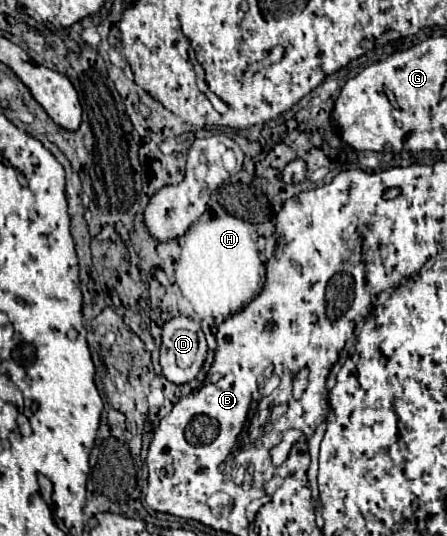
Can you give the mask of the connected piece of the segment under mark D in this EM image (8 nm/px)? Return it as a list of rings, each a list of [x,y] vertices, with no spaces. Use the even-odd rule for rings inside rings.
[[[185,316],[171,318],[163,326],[161,368],[163,376],[173,384],[191,382],[207,356],[207,344],[203,330]]]

